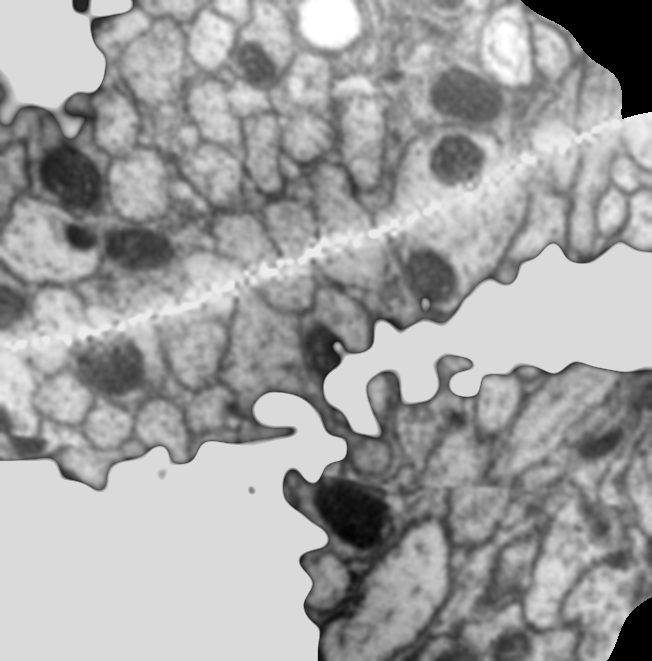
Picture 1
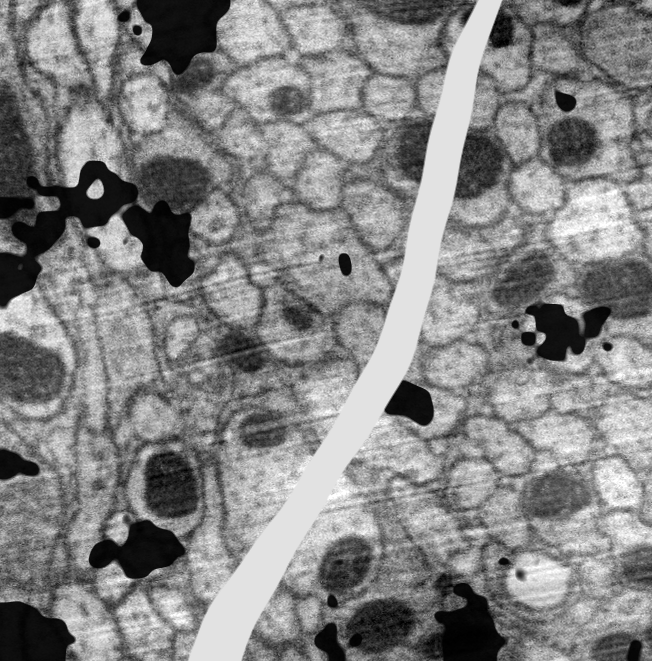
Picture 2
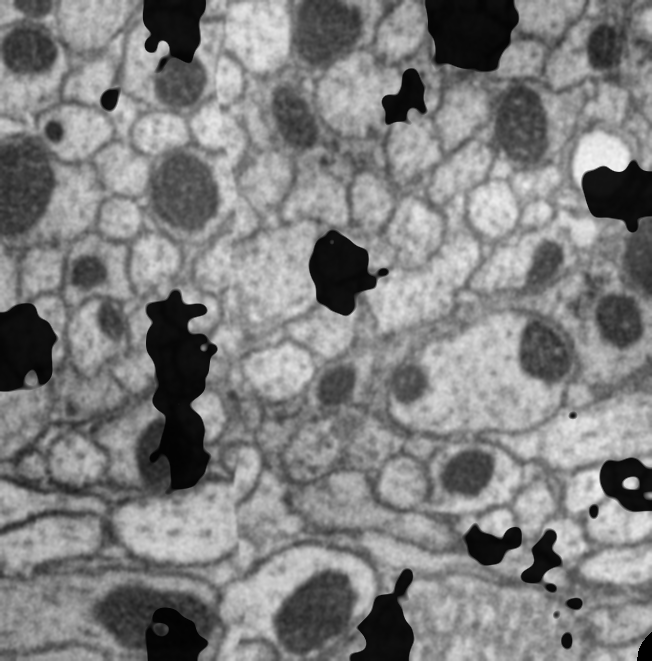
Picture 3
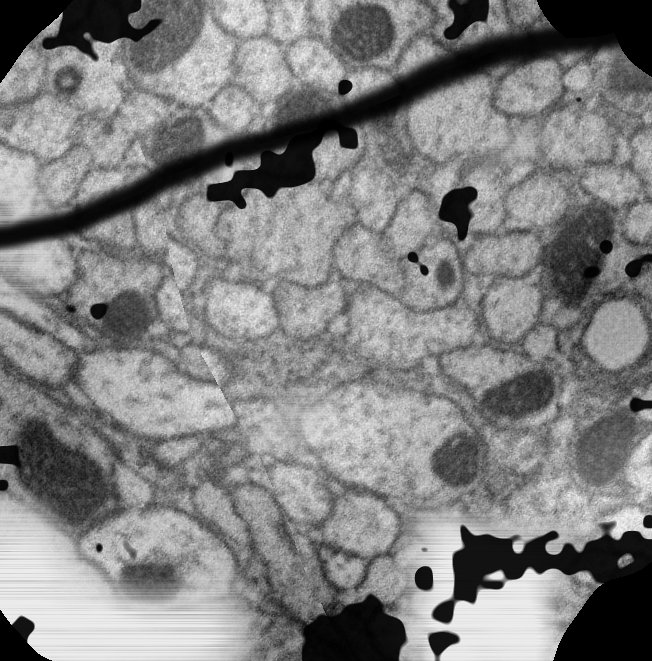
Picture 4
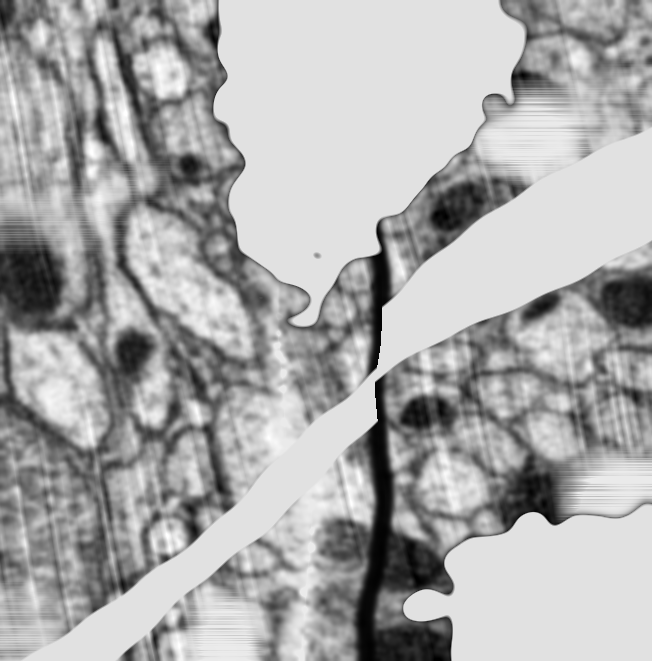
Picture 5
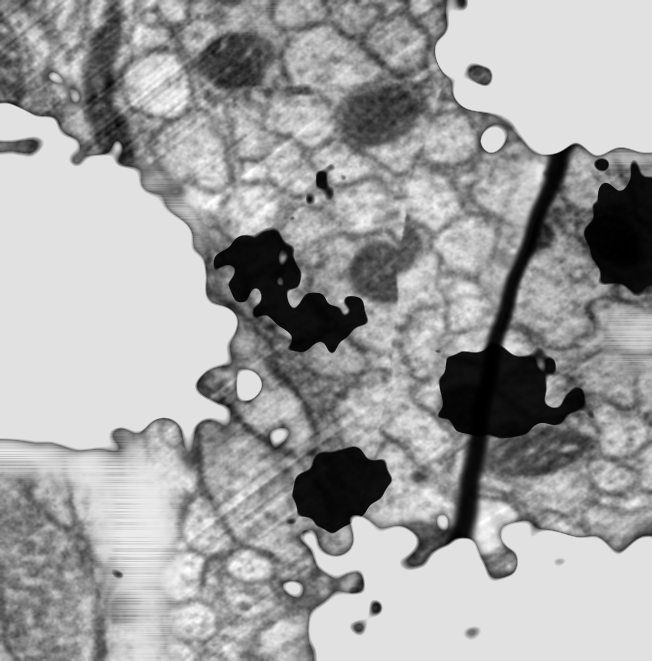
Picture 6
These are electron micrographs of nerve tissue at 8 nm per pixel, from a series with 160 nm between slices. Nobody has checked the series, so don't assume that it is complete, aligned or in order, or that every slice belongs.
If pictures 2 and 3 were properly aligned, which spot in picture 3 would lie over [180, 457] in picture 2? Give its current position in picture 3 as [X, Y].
[428, 469]

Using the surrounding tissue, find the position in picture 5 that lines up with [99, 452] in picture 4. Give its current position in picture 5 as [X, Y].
[67, 245]

